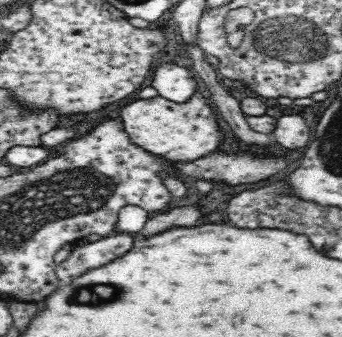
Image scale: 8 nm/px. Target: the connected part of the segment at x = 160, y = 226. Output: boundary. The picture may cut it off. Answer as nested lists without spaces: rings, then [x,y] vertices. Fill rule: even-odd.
[[[196,205],[168,208],[147,220],[142,234],[148,238],[148,236],[154,236],[168,228],[174,228],[174,226],[196,226],[200,216],[202,216],[200,208],[196,208]]]

